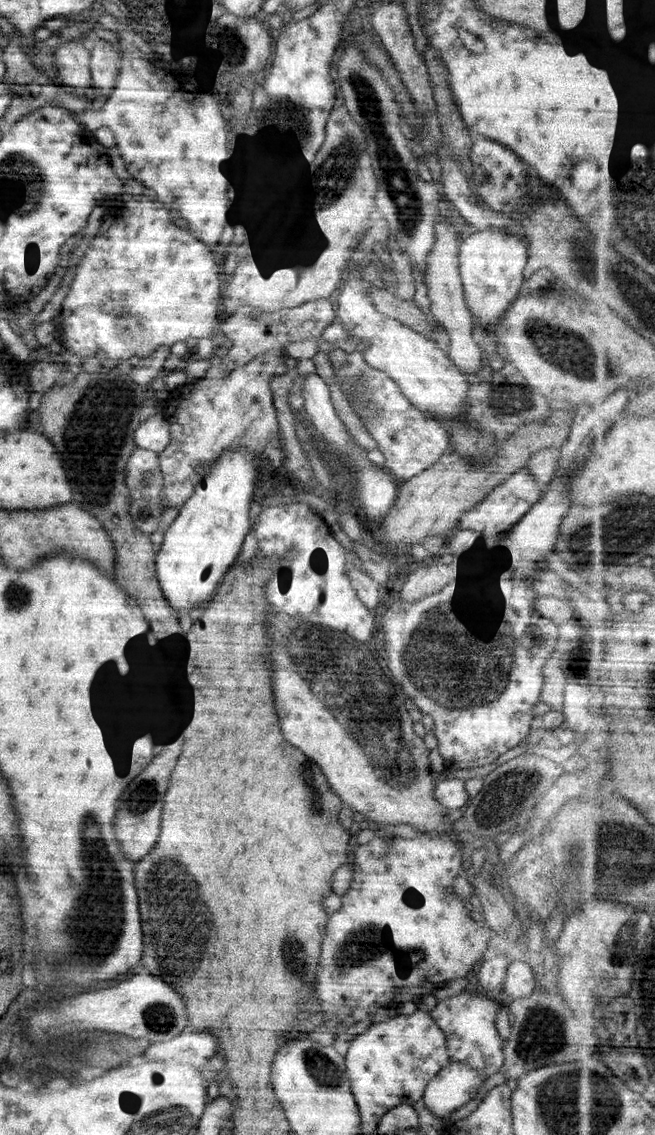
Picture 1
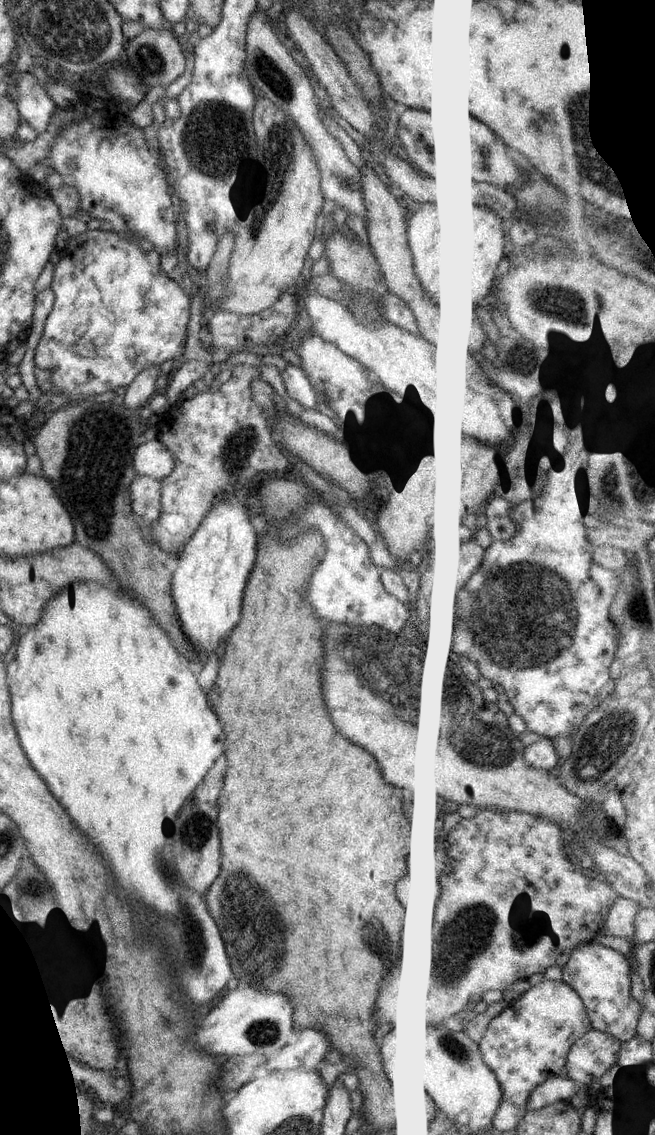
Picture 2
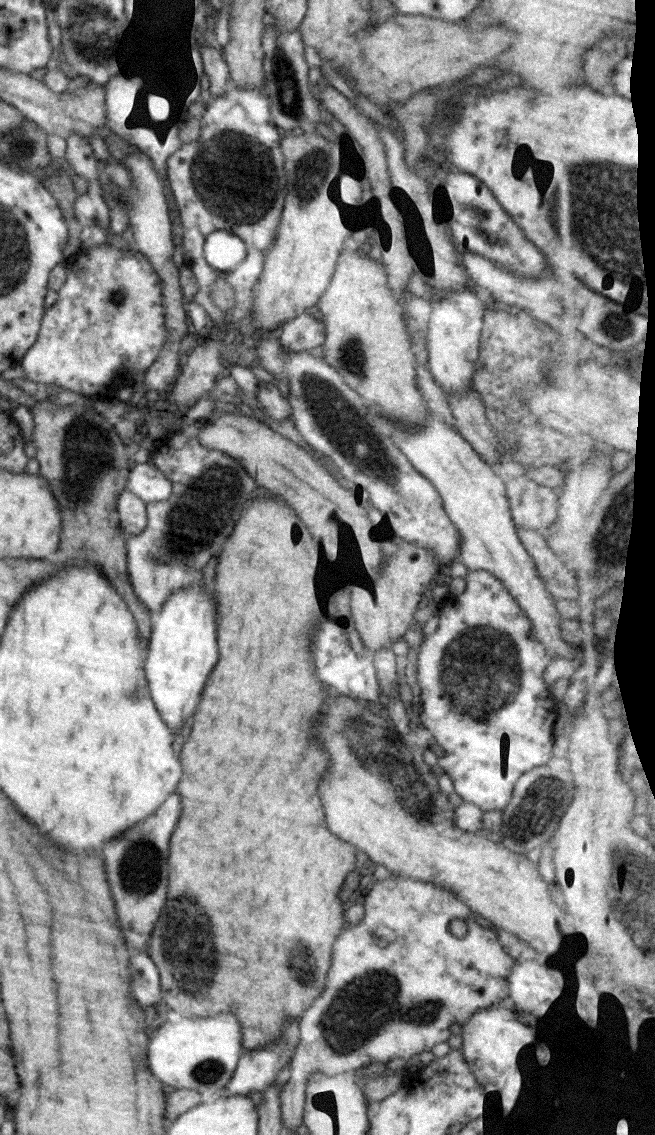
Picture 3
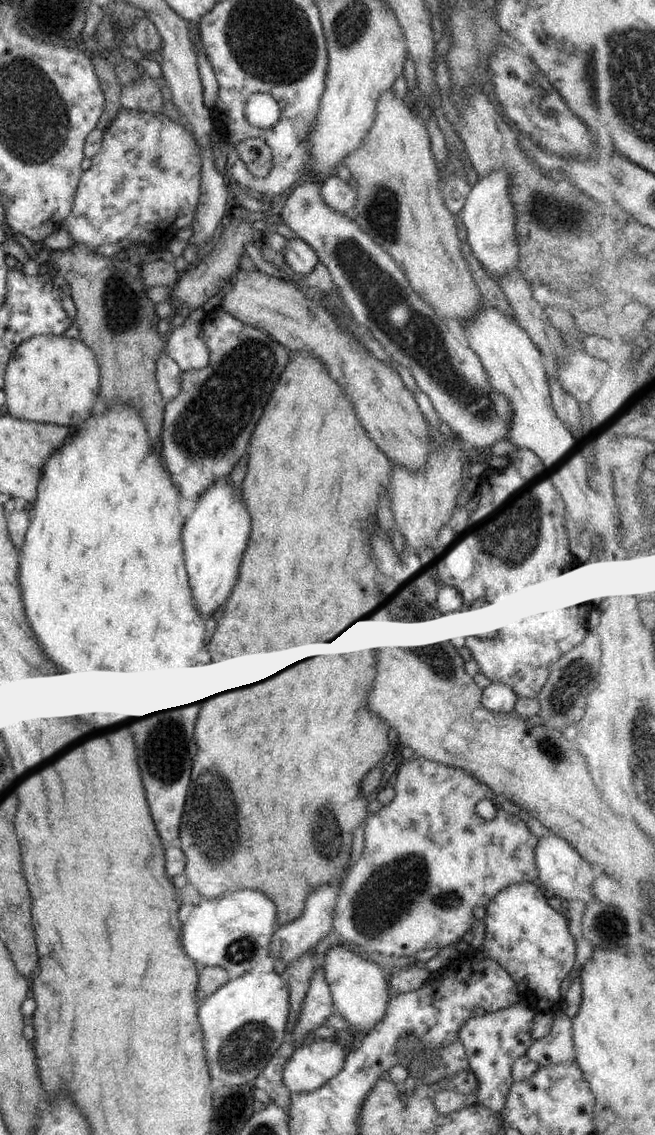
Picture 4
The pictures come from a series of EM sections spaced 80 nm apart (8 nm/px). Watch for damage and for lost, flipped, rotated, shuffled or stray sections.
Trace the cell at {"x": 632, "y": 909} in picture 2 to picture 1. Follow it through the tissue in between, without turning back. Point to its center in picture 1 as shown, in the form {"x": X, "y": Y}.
{"x": 491, "y": 975}

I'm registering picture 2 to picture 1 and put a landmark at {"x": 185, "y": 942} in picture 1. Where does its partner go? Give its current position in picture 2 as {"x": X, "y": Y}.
{"x": 267, "y": 956}

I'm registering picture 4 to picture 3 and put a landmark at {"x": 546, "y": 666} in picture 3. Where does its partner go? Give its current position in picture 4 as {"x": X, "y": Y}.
{"x": 567, "y": 518}

